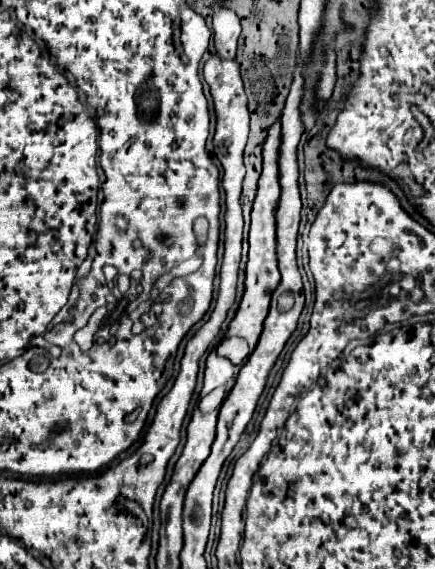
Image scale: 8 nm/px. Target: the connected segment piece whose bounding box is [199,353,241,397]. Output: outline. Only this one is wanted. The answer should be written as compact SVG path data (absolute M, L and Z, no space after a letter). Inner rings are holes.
M209 353L207 367L205 367L205 383L203 383L199 397L205 397L215 387L225 387L225 391L231 391L239 369L241 369L241 365L235 367L235 365L231 365L229 359L219 357L217 353Z

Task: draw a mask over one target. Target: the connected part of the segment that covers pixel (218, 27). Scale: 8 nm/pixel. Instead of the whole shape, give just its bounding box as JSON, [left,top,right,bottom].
[213,7,241,59]

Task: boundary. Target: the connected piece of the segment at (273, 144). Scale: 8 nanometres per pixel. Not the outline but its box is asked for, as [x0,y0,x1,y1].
[225,123,281,349]

